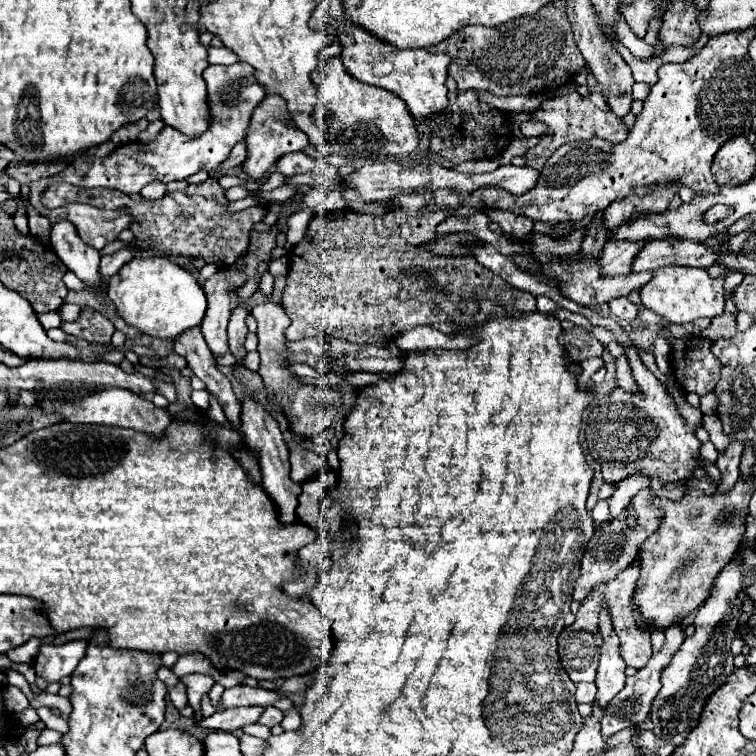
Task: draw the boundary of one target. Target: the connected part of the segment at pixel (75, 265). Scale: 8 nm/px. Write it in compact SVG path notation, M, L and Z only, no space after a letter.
M56 220L52 224L50 232L50 244L52 250L60 256L60 260L72 270L80 280L86 282L88 290L94 290L98 286L106 286L104 280L98 276L100 266L100 250L86 244L78 232L76 226L68 220Z

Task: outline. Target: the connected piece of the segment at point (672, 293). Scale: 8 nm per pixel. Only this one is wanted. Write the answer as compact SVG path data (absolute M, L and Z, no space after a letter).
M670 264L670 266L658 268L654 272L654 278L640 290L640 298L642 298L642 304L646 308L654 310L656 314L668 318L674 324L692 322L692 320L702 318L702 316L714 318L714 316L724 312L726 294L730 290L734 290L744 276L742 272L728 272L728 274L722 274L718 278L712 278L708 274L708 270L704 270L704 268Z

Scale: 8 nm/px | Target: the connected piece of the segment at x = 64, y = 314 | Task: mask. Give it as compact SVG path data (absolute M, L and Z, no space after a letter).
M62 304L60 308L58 308L58 314L60 314L60 318L66 322L66 320L76 320L76 316L80 314L80 306L76 306L76 304Z

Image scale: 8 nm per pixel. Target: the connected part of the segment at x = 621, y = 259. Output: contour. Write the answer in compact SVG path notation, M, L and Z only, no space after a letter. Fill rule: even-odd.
M648 240L638 242L624 242L624 244L606 244L600 254L600 264L604 274L630 274L632 262L636 254L644 248Z

